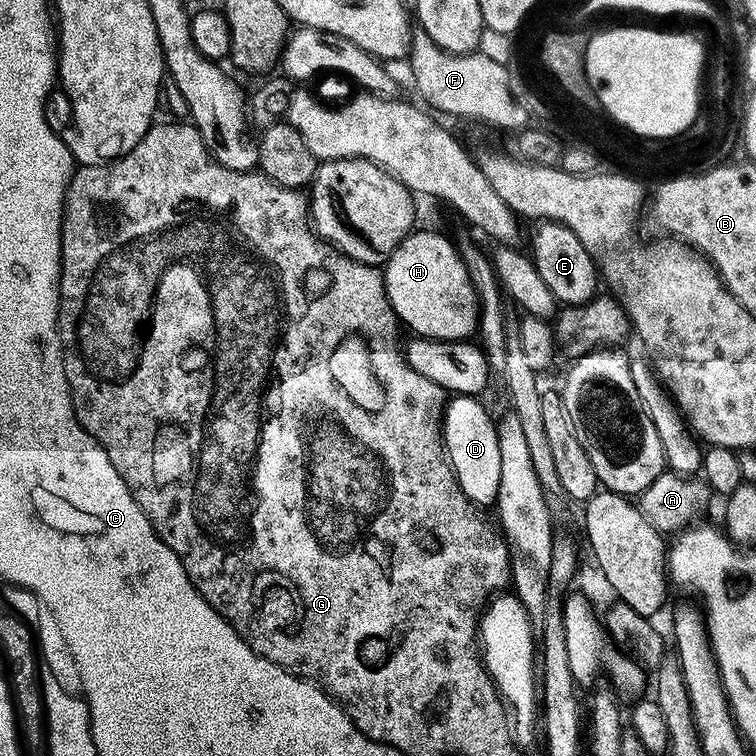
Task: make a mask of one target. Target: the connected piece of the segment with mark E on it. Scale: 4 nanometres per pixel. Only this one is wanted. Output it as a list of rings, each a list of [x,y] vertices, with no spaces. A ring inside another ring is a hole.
[[[546,220],[537,223],[535,227],[536,229],[532,232],[530,257],[533,266],[537,268],[538,274],[542,276],[543,282],[546,282],[546,286],[549,287],[555,299],[567,306],[569,304],[584,304],[597,295],[596,272],[598,276],[598,268],[594,263],[593,255],[588,251],[588,247],[580,241],[578,234],[574,234],[566,225],[559,224],[556,220]]]

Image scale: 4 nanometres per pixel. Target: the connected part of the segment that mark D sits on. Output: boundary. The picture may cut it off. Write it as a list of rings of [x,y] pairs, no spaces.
[[[453,395],[447,401],[442,417],[444,450],[456,475],[458,486],[477,506],[495,505],[501,473],[497,421],[474,396]]]

